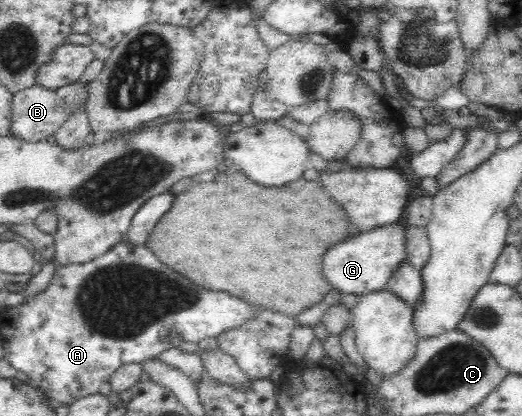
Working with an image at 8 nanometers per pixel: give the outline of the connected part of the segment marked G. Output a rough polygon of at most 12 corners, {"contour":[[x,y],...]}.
{"contour":[[397,223],[351,235],[325,253],[341,293],[386,290],[406,262]]}

